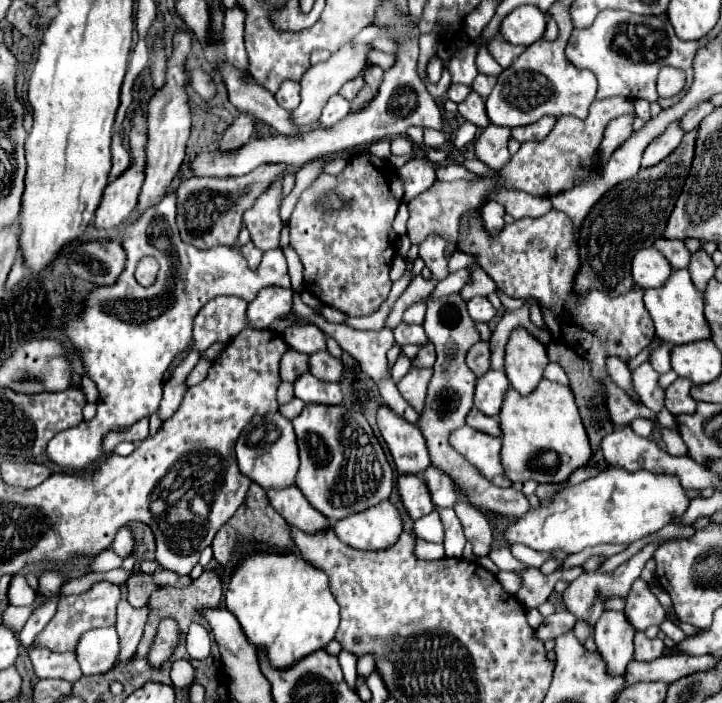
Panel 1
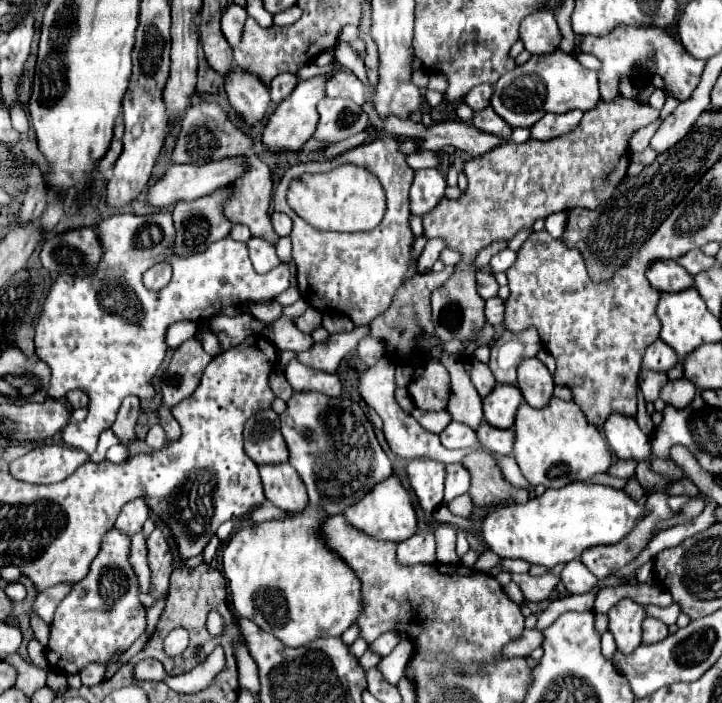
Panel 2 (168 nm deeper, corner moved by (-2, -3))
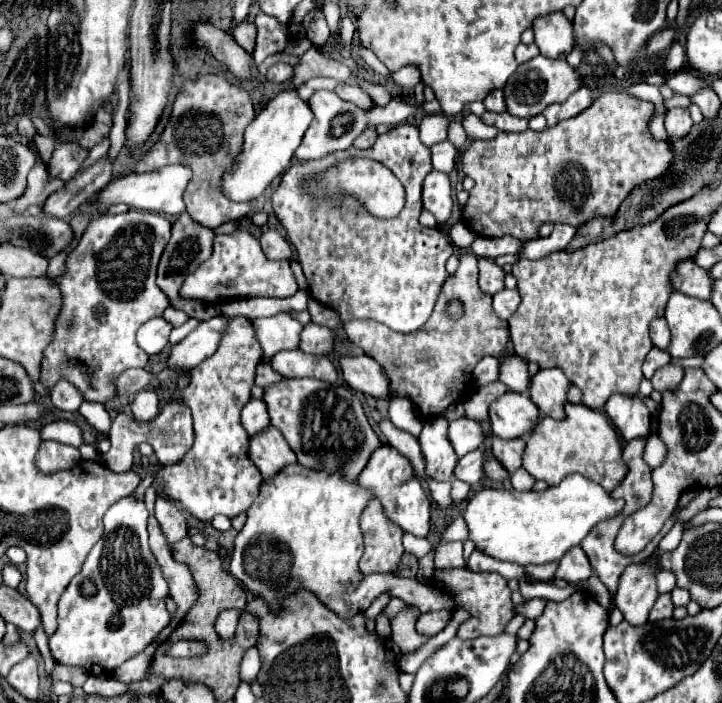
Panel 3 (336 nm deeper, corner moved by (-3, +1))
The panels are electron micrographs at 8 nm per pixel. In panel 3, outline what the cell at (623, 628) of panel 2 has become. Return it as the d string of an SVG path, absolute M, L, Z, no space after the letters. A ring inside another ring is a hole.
M654 551L650 559L628 565L620 577L620 587L616 593L616 607L624 613L628 623L648 621L648 613L658 599L656 573L660 571L660 551Z

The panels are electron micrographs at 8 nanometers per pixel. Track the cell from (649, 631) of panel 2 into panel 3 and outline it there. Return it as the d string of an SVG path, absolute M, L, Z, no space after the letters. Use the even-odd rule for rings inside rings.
M662 593L652 611L650 611L650 621L658 621L658 619L668 619L672 617L672 611L674 611L674 605L672 605L672 599L670 599L670 593Z

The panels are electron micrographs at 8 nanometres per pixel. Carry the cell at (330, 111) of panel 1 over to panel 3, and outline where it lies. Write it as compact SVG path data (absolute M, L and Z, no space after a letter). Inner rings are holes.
M316 91L308 101L308 107L314 113L314 121L310 123L310 127L306 129L300 147L296 149L294 157L298 161L312 161L312 159L322 159L330 153L336 151L344 151L348 147L352 147L354 139L368 127L368 125L380 125L378 123L378 115L376 111L364 111L344 99L340 99L334 91Z

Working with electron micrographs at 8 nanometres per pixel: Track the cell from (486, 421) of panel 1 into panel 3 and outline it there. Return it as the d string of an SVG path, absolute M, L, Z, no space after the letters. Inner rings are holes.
M492 437L492 455L500 461L500 465L508 471L514 473L516 469L522 467L522 453L524 453L526 441L524 439L496 439Z

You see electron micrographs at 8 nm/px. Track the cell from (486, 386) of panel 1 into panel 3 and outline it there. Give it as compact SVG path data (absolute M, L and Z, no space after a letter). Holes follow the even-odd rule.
M508 391L490 407L490 427L500 439L528 437L542 413L524 393Z

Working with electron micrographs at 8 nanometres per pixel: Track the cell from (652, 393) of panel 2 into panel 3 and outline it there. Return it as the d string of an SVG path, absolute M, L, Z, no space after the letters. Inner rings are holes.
M652 347L650 353L646 355L646 361L644 361L644 367L642 367L644 377L650 379L650 375L652 375L656 369L664 367L666 363L670 363L670 355L668 355L668 351L662 351L662 349L658 349L658 347Z

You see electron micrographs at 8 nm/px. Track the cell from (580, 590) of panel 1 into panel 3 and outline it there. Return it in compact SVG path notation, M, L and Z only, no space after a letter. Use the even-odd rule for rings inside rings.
M576 545L572 549L568 549L564 553L564 557L558 561L558 569L556 569L556 577L568 581L568 583L576 583L576 581L586 581L592 575L592 567L588 563L586 553Z

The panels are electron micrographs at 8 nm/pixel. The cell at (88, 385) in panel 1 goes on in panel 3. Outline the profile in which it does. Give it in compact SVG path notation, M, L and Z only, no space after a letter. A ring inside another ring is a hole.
M62 379L60 383L56 383L56 387L52 389L52 395L50 395L54 407L62 409L62 411L78 411L78 407L82 405L84 401L84 395L72 385L68 383L66 379Z

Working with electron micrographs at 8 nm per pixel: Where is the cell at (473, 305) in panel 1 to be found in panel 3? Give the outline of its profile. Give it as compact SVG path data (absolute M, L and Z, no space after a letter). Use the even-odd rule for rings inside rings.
M502 289L494 295L494 311L500 319L508 319L520 305L518 289Z

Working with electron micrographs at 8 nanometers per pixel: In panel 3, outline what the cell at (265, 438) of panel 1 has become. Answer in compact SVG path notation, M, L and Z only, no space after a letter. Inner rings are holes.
M250 399L242 407L242 425L248 431L248 435L254 435L256 431L262 431L264 427L270 425L268 409L264 407L262 399Z

